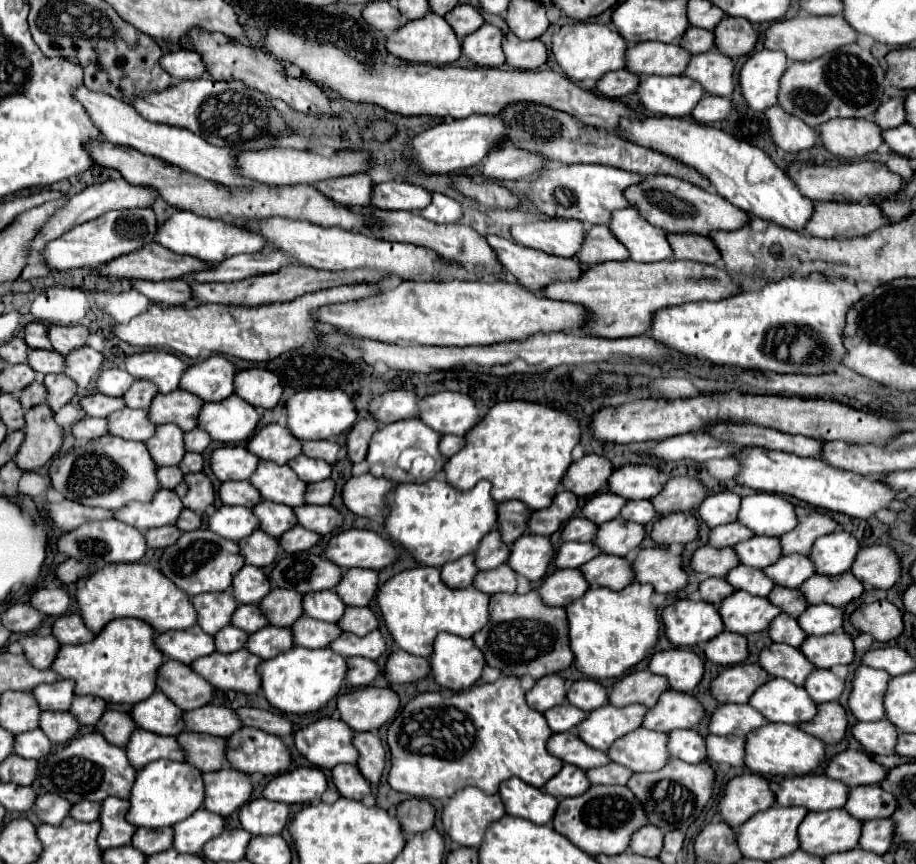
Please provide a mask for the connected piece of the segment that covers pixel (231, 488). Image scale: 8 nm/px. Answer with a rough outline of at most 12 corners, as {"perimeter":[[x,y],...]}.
{"perimeter":[[247,480],[223,482],[223,504],[253,508],[261,494]]}

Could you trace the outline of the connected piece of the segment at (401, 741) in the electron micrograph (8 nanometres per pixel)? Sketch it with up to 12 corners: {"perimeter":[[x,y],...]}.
{"perimeter":[[519,678],[423,692],[387,728],[387,782],[449,800],[563,768]]}

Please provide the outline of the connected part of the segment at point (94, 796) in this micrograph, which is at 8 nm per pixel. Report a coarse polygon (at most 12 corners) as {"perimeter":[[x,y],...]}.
{"perimeter":[[91,732],[39,760],[39,792],[127,800],[137,770]]}

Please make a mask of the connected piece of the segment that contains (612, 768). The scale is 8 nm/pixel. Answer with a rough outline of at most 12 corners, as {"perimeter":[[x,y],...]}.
{"perimeter":[[617,764],[585,772],[589,784],[627,784],[633,774]]}

